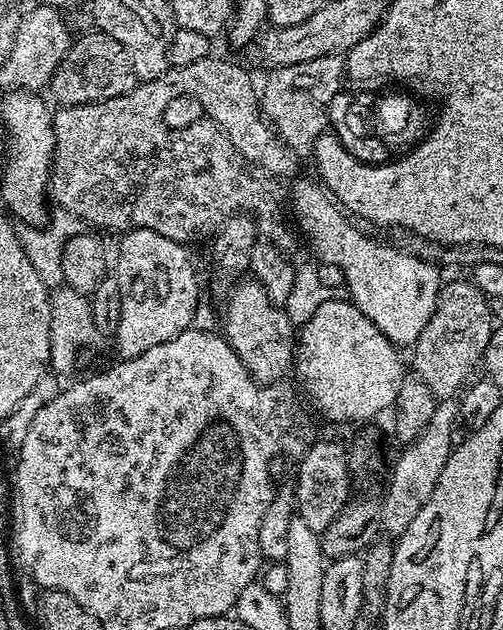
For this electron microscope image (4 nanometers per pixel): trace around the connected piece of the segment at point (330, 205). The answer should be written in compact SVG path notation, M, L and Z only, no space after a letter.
M313 176L297 177L293 178L295 181L290 185L290 193L288 189L288 205L301 236L310 240L315 255L319 257L317 260L327 261L342 272L346 289L350 292L349 300L364 316L372 319L375 327L392 344L396 347L413 346L428 319L432 319L432 311L436 311L438 291L444 284L443 278L438 278L439 266L434 266L433 260L418 257L405 248L385 245L361 233L344 212L343 206Z

